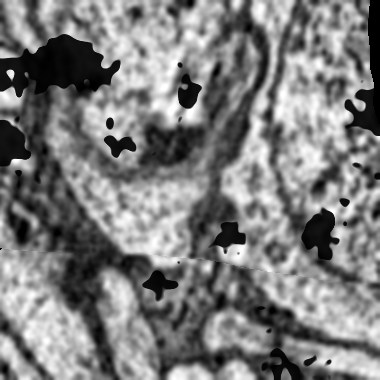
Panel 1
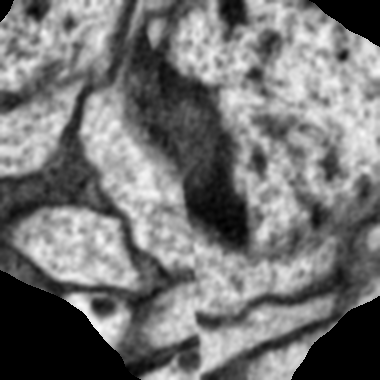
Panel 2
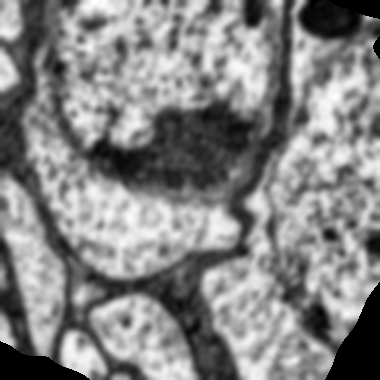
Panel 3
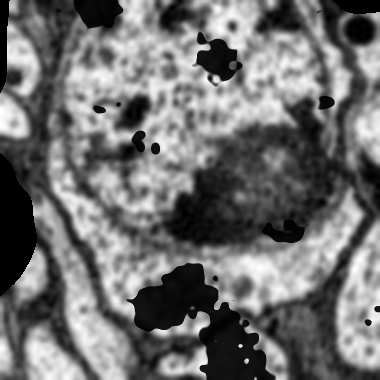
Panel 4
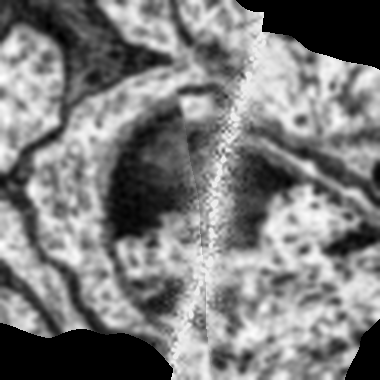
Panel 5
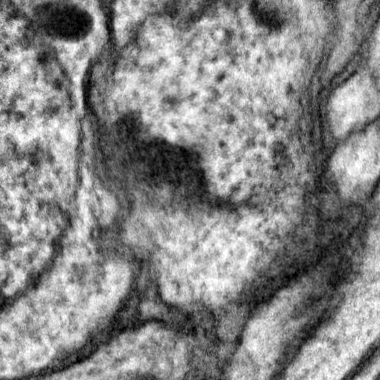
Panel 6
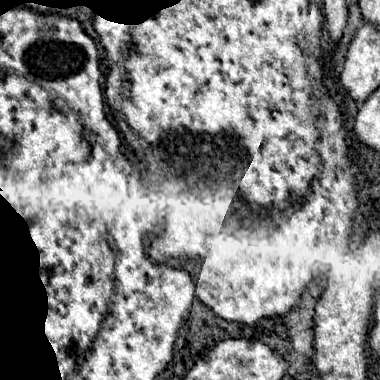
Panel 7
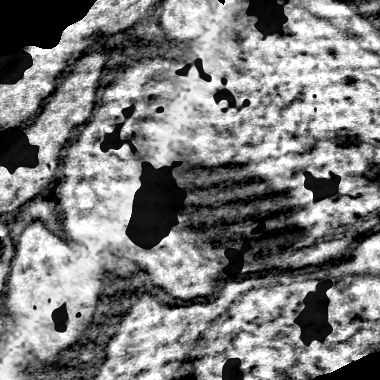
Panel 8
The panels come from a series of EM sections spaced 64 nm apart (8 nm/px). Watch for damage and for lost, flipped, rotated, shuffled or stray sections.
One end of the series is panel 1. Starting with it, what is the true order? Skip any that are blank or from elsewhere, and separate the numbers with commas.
1, 6, 7, 3, 8, 2, 5, 4

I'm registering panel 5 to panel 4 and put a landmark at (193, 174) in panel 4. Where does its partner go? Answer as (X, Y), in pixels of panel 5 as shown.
(180, 220)

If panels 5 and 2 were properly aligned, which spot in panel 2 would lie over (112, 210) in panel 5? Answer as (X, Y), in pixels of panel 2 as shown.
(217, 239)

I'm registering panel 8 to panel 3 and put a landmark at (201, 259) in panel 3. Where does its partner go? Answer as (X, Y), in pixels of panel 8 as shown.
(152, 274)

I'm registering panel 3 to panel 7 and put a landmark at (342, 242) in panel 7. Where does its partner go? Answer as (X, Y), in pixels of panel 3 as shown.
(56, 196)

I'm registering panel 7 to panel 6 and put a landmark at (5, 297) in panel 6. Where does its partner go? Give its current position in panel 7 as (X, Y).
(86, 348)

